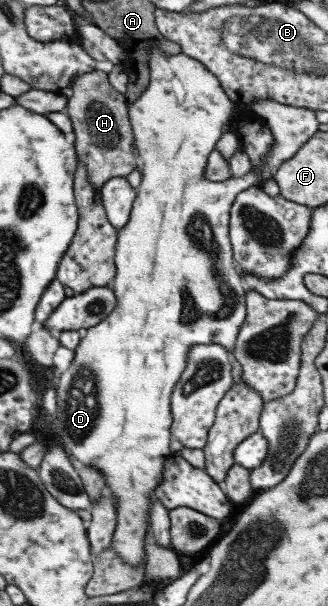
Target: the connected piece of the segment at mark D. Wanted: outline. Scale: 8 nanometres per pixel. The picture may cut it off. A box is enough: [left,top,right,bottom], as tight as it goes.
[33,50,259,587]

